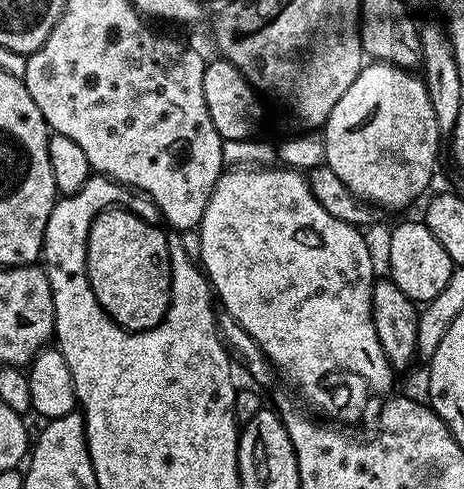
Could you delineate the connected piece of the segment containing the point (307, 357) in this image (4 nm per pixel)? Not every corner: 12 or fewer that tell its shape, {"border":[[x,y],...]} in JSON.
{"border":[[228,167],[219,304],[329,418],[394,370],[372,253],[289,167]]}

